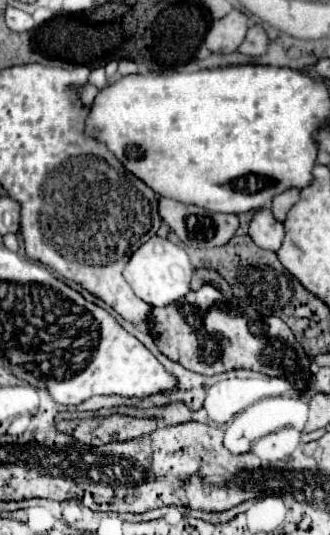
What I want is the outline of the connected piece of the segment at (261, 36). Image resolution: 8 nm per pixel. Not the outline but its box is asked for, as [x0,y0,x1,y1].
[239,25,269,57]

